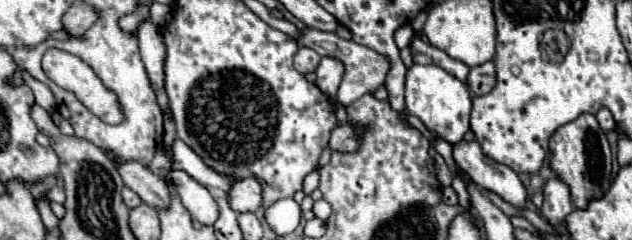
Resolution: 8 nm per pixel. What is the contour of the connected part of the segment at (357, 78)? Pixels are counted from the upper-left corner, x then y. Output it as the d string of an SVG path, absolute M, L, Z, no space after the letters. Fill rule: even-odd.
M313 28L303 30L301 44L307 46L307 48L313 48L319 56L333 56L333 58L337 58L337 60L341 60L345 64L345 76L343 76L343 82L341 82L339 92L337 92L337 102L339 104L349 106L357 98L361 98L365 94L371 94L377 88L385 86L385 78L387 78L387 74L391 70L391 62L389 62L387 56L383 56L383 54L379 54L379 52L367 48L367 46L355 44L351 40L343 40L333 32L321 32L321 30L313 30Z

